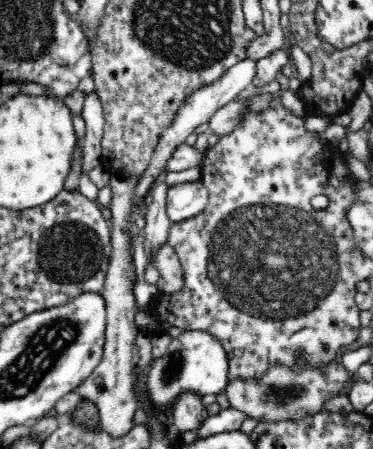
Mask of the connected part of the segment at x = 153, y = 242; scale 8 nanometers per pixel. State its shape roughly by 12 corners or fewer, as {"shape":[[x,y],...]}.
{"shape":[[161,178],[153,202],[142,212],[143,247],[148,257],[145,280],[156,285],[153,258],[168,243],[172,222],[166,213],[169,187]]}

